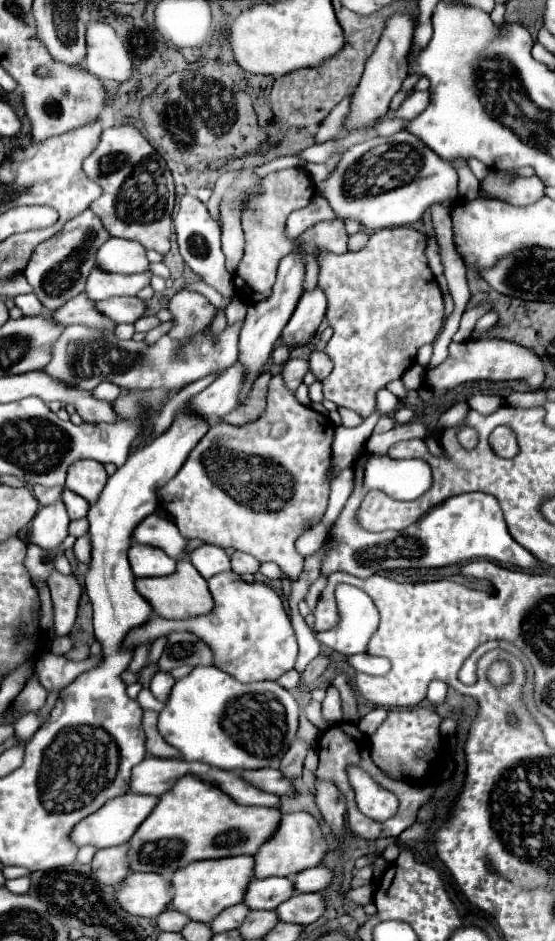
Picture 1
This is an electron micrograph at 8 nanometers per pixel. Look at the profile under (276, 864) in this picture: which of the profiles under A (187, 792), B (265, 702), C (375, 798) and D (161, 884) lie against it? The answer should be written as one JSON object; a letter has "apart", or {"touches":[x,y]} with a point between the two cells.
{"A":{"touches":[270,836]},"B":"apart","C":"apart","D":"apart"}

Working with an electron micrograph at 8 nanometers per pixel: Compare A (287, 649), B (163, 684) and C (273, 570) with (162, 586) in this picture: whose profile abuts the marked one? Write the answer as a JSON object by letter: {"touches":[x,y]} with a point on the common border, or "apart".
{"A":{"touches":[195,615]},"B":"apart","C":"apart"}

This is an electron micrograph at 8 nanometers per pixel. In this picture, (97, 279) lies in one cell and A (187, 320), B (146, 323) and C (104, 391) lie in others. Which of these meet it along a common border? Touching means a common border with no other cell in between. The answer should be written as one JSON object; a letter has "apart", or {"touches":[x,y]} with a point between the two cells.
{"A":"apart","B":"apart","C":"apart"}

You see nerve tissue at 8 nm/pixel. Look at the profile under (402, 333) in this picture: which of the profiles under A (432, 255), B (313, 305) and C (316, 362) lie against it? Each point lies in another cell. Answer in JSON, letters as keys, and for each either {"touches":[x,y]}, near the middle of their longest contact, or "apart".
{"A":{"touches":[426,259]},"B":{"touches":[326,298]},"C":{"touches":[331,362]}}

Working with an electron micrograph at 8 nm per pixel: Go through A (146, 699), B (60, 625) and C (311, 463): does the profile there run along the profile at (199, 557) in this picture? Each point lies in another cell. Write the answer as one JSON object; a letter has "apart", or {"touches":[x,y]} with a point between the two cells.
{"A":"apart","B":"apart","C":{"touches":[216,544]}}

